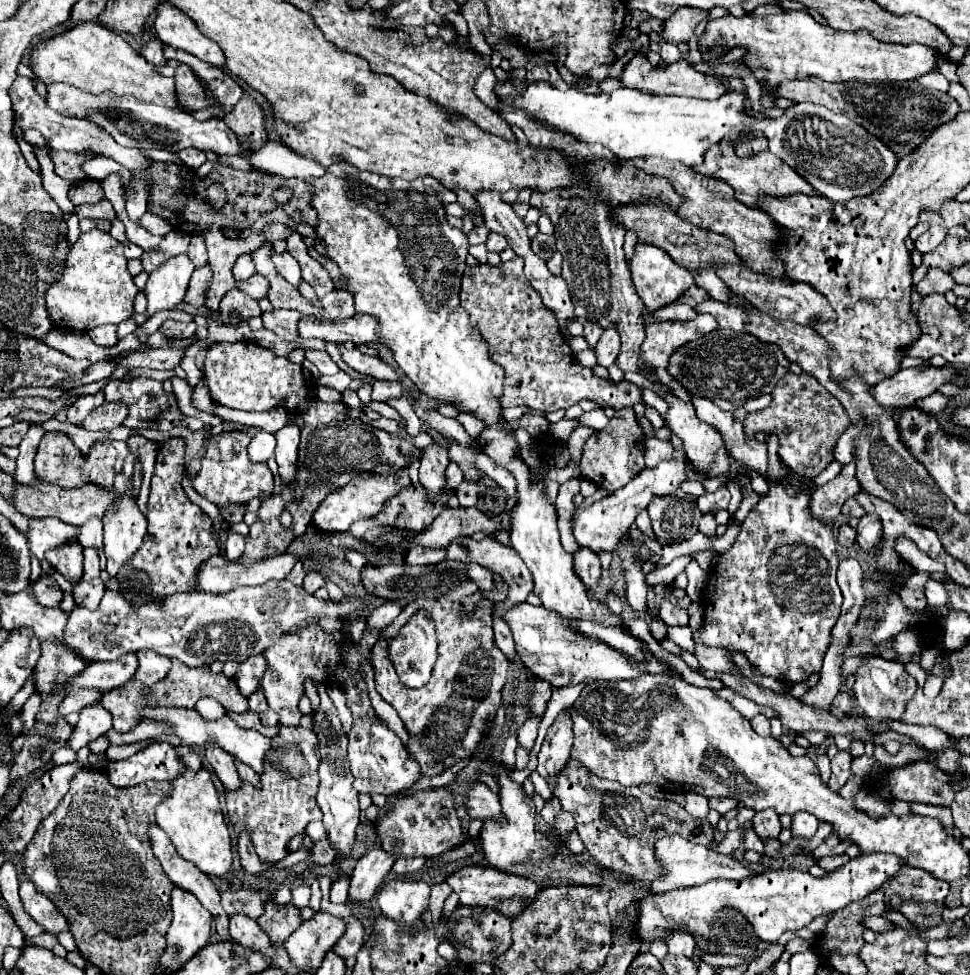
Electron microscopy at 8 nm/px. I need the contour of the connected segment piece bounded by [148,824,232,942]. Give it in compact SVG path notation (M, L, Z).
M158 825L150 826L148 838L152 840L150 846L152 846L156 858L160 860L166 876L176 886L192 892L202 902L202 906L206 910L210 910L220 940L232 942L232 936L228 932L228 914L224 914L224 908L220 904L220 894L218 894L216 886L212 884L212 880L177 853L167 834Z

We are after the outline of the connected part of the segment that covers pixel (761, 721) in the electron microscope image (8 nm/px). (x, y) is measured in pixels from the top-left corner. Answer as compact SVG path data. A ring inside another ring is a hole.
M754 716L752 720L752 728L758 732L758 734L762 734L762 736L770 736L770 720L766 718L766 716Z

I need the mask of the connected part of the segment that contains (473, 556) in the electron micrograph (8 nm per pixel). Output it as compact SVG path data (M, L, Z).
M460 536L460 538L456 538L446 550L448 550L448 560L458 560L458 562L466 562L466 564L480 564L480 566L488 568L492 574L502 576L502 580L510 586L510 594L508 594L506 604L502 604L502 602L496 604L496 606L502 606L502 610L504 610L504 606L516 606L516 604L520 604L520 602L526 602L528 594L530 594L532 588L534 588L532 574L530 574L530 570L524 566L524 562L520 562L520 556L516 554L516 550L512 550L512 546L506 546L506 544L496 542L496 538L492 538L492 536L486 536L486 538L480 540L480 542L472 540L470 536Z

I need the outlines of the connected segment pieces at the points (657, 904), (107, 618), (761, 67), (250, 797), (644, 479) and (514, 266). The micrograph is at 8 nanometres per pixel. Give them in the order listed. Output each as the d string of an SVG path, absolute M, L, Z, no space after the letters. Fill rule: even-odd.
M862 854L824 878L814 878L812 874L800 870L770 870L738 882L712 880L694 888L678 888L666 894L654 894L636 902L640 914L640 940L650 944L650 940L656 936L666 938L668 928L672 926L684 926L704 940L710 940L710 920L718 910L728 906L740 910L752 922L756 936L762 942L776 942L784 932L796 932L808 926L816 916L842 910L850 902L856 902L878 890L902 866L904 862L900 862L900 858L892 858L892 854Z
M290 580L266 582L254 588L240 586L226 594L174 594L172 598L164 598L162 606L142 602L138 608L120 592L108 590L100 610L72 610L64 638L68 638L68 646L80 650L88 660L112 660L132 650L154 650L188 666L204 666L214 660L244 662L254 654L262 654L284 632L294 632L302 628L302 624L316 622L320 616L350 620L362 604L358 598L346 598L342 604L330 600L322 602Z
M782 12L774 16L722 16L708 20L706 30L698 42L704 62L716 62L716 56L708 56L714 48L720 48L722 54L728 54L732 48L744 48L746 54L740 58L744 66L752 68L756 82L762 88L760 104L772 108L776 90L782 82L788 80L808 80L820 78L826 82L910 82L932 70L936 70L938 52L922 44L884 44L876 42L870 34L860 32L842 32L834 30L828 24L818 24L806 12Z
M280 726L280 736L272 740L272 750L268 750L268 766L260 776L260 788L244 784L244 790L236 794L226 794L226 808L230 824L236 834L248 832L260 860L276 864L288 856L288 842L306 830L312 820L322 820L322 812L316 804L318 792L318 766L320 750L318 738L312 730L302 726Z
M666 460L660 462L656 468L646 468L642 470L636 478L632 478L624 488L612 492L610 496L594 502L592 506L578 510L572 516L572 530L574 538L580 546L588 546L590 550L614 550L618 540L626 534L626 530L634 524L634 518L650 504L654 496L666 496L674 494L678 486L682 484L684 476L684 464L680 460Z
M516 258L500 266L480 264L466 268L462 276L460 302L470 314L470 324L488 344L492 362L504 368L504 392L500 404L528 406L534 412L554 412L570 408L580 400L592 400L598 406L620 410L642 402L642 392L636 384L626 380L612 382L594 376L590 368L572 362L568 340L560 334L556 318L544 310L540 294L530 286L522 272L524 260Z

